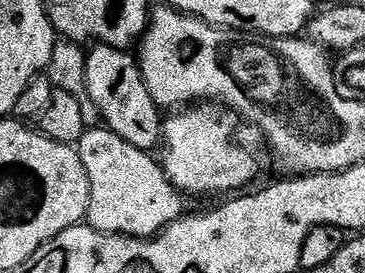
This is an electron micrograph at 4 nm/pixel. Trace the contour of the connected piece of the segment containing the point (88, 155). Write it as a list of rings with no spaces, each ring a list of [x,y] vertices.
[[[105,126],[89,127],[77,144],[89,176],[87,223],[98,232],[150,239],[181,219],[183,195],[167,178],[161,163],[150,152],[125,142]]]

